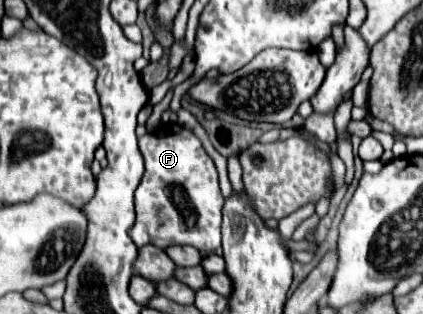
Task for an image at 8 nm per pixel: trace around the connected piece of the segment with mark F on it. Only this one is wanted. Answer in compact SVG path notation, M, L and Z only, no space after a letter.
M170 123L170 125L160 125L152 133L140 137L138 145L144 155L146 171L136 189L136 223L130 229L130 237L136 243L136 247L156 245L160 249L166 249L170 245L192 245L202 255L220 249L220 219L222 219L224 197L220 193L214 161L206 153L202 141L184 125Z

